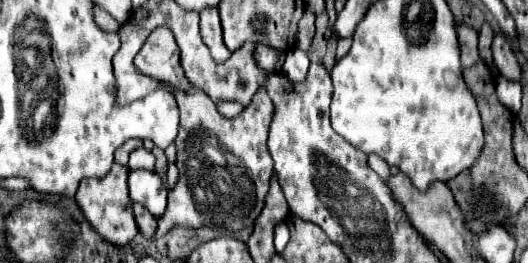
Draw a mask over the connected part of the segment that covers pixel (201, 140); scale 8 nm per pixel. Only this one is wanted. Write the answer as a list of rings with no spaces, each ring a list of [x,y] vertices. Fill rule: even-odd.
[[[156,28],[142,50],[136,56],[136,66],[142,74],[158,78],[176,90],[176,102],[180,108],[180,130],[174,140],[178,158],[176,166],[180,170],[180,180],[176,188],[168,192],[166,216],[158,220],[158,232],[153,240],[158,240],[172,226],[200,228],[208,224],[208,216],[222,216],[222,202],[236,202],[240,214],[250,214],[250,222],[258,218],[264,208],[264,200],[270,188],[270,178],[274,174],[272,158],[266,148],[268,128],[274,114],[274,104],[266,90],[256,92],[254,102],[240,112],[236,118],[224,118],[216,110],[214,102],[196,86],[188,82],[180,64],[180,51],[170,28]]]

